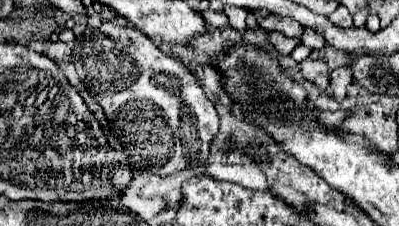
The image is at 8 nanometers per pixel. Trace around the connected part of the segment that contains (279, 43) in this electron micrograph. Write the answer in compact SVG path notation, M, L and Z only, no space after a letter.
M271 33L269 35L269 43L277 49L279 55L291 55L291 51L301 45L301 39L299 37L285 37L281 33Z

